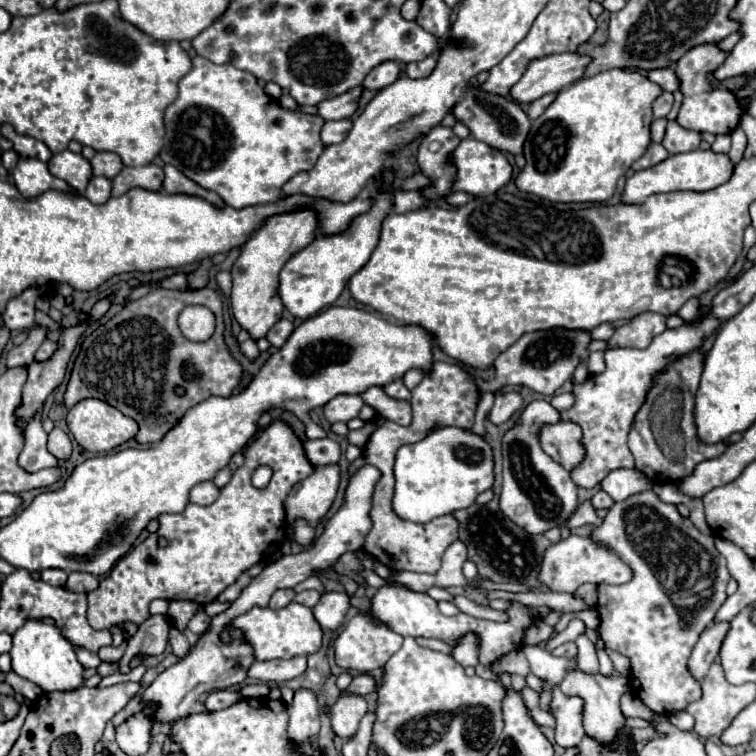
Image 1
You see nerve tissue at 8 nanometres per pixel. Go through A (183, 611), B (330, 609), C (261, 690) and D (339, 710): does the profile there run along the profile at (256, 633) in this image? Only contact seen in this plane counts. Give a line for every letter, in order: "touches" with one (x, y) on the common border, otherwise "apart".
A: apart
B: touches (316, 620)
C: apart
D: apart

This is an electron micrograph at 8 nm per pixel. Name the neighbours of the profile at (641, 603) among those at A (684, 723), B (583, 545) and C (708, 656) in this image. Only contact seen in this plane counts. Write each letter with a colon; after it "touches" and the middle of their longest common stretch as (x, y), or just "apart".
A: touches (676, 710)
B: touches (617, 556)
C: touches (691, 653)

